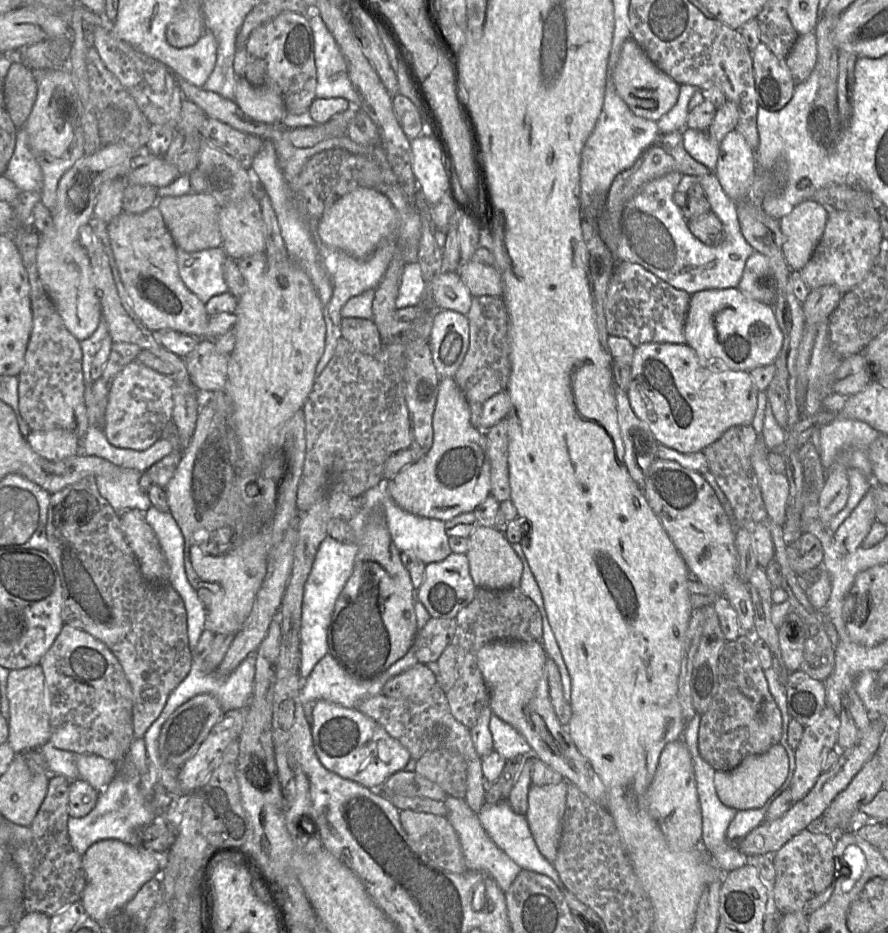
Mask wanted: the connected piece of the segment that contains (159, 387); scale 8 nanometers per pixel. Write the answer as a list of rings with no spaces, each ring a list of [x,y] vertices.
[[[139,361],[126,365],[115,377],[105,410],[104,433],[118,448],[145,450],[156,442],[172,421],[174,379]]]

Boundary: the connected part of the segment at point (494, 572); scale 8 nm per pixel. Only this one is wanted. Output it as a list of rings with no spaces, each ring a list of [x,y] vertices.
[[[478,525],[468,539],[469,547],[465,555],[468,559],[470,575],[477,588],[503,590],[519,587],[523,565],[501,531],[495,527]]]

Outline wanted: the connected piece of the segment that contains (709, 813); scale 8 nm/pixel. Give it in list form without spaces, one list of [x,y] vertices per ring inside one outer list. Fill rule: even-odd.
[[[696,713],[686,726],[682,739],[686,743],[693,761],[696,786],[702,814],[701,844],[711,854],[721,870],[723,872],[729,872],[743,867],[748,863],[748,860],[747,856],[738,849],[736,841],[730,841],[727,839],[727,829],[738,810],[727,807],[718,798],[714,784],[716,770],[714,770],[714,768],[701,757],[698,749],[700,721],[701,715]]]

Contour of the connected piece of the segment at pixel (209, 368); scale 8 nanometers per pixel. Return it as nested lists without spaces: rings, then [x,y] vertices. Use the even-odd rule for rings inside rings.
[[[199,339],[196,347],[182,359],[200,392],[225,391],[229,355],[220,353],[213,339]]]

